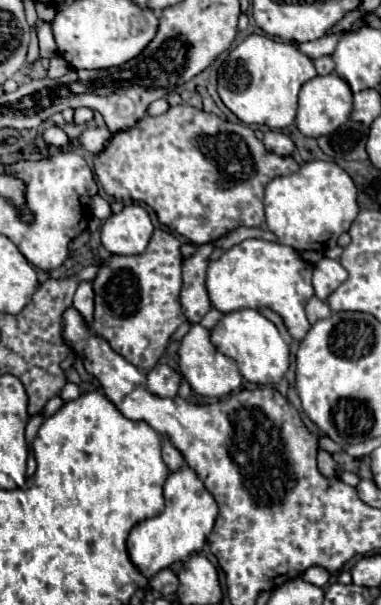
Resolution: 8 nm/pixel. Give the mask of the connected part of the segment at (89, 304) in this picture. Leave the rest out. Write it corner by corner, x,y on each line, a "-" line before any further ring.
84,281
78,285
78,291
74,295
74,309
82,315
82,319
88,323
92,323
92,313
94,313
94,291
92,291
92,283

